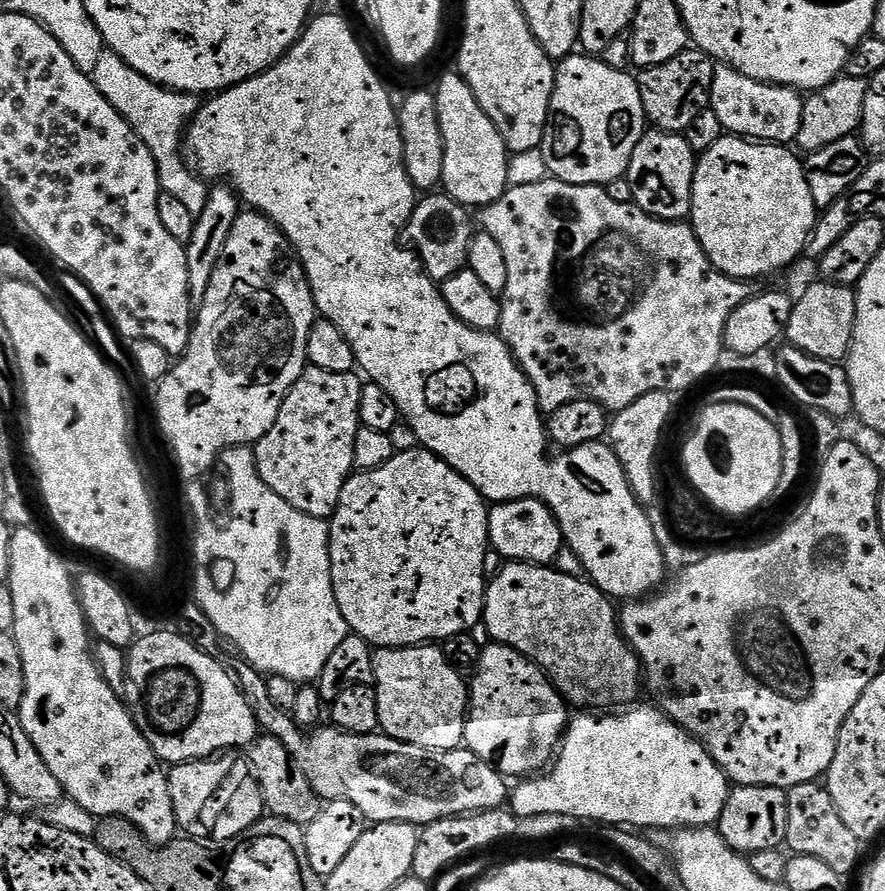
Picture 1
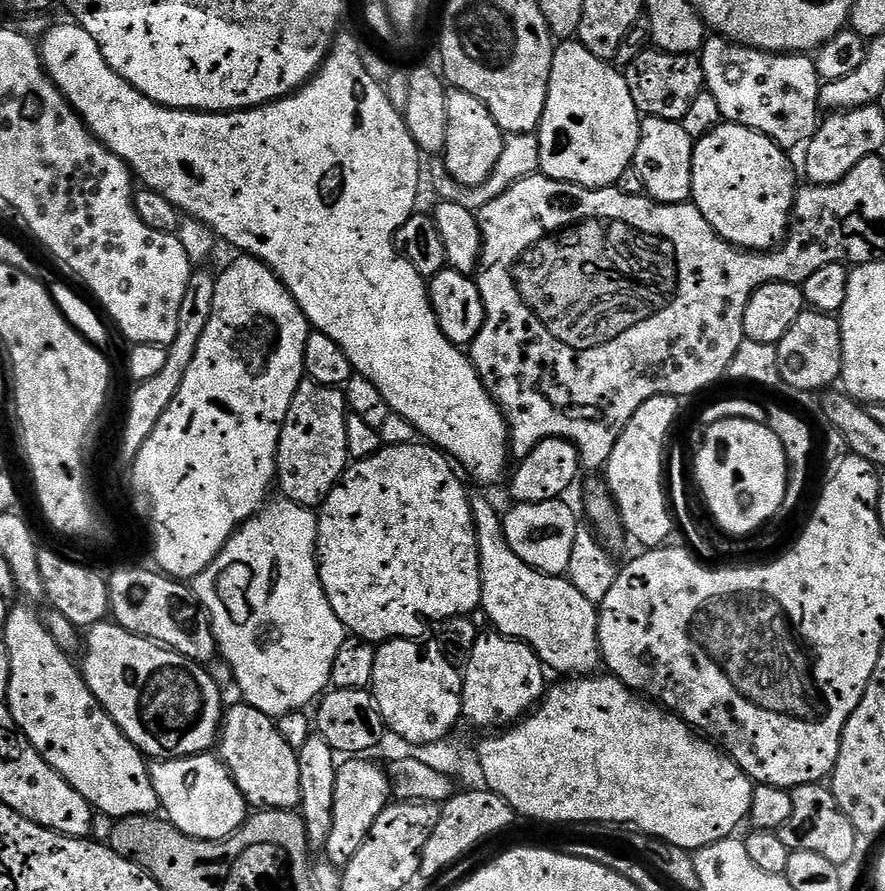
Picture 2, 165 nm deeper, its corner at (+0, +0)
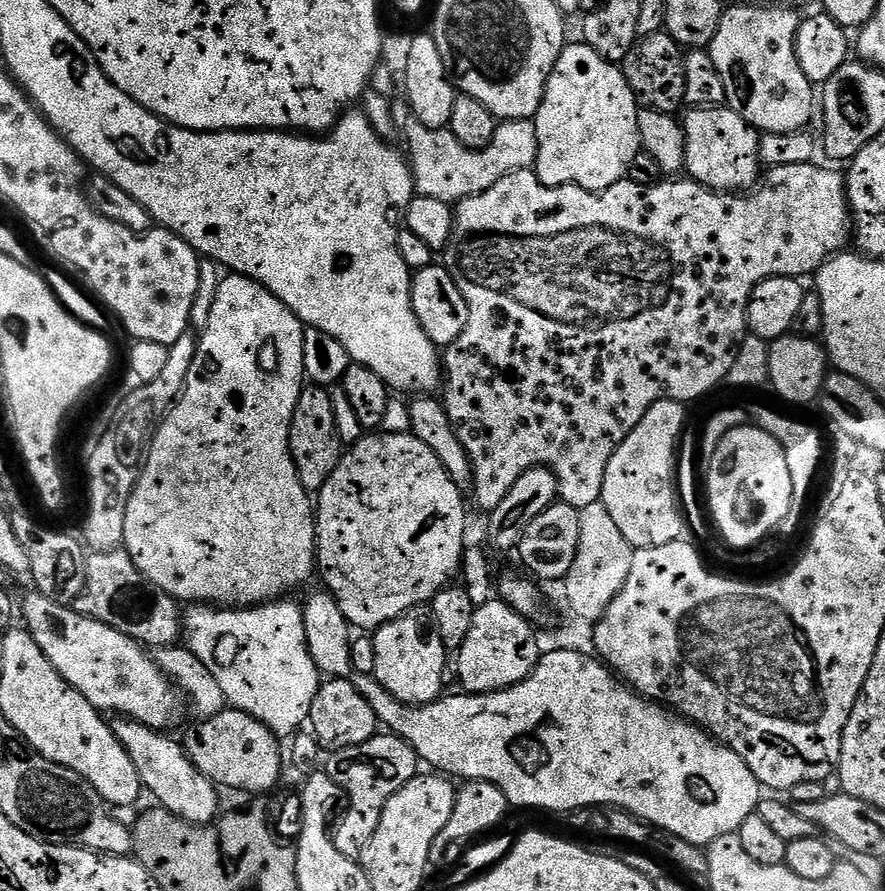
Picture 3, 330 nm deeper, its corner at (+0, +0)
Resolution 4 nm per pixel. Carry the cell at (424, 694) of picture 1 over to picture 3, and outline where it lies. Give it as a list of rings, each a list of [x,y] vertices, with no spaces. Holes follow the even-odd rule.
[[[409,614],[406,616],[399,616],[397,620],[392,620],[389,624],[384,624],[381,628],[375,629],[374,635],[371,637],[374,646],[374,675],[376,680],[390,695],[394,698],[398,698],[404,704],[418,705],[418,704],[433,704],[436,700],[441,699],[445,695],[446,689],[444,689],[444,667],[449,667],[450,656],[445,652],[442,646],[442,638],[438,638],[435,627],[429,626],[427,623],[423,624],[422,621],[416,617],[416,614]]]

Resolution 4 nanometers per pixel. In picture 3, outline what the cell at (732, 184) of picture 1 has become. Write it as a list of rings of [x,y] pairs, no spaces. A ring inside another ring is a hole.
[[[727,106],[692,108],[683,113],[682,123],[686,138],[684,167],[691,179],[697,180],[705,188],[729,194],[751,189],[761,179],[761,133],[751,128],[746,118],[742,118],[734,109]]]

